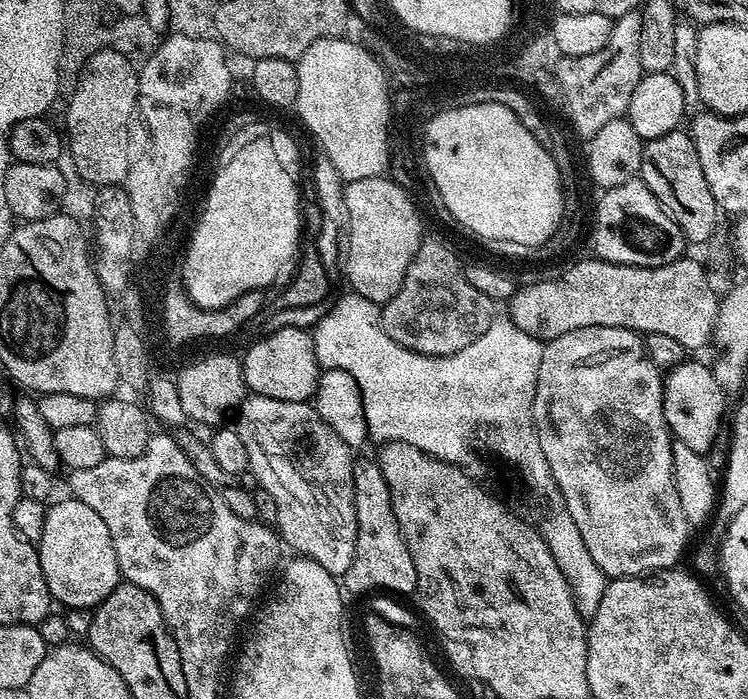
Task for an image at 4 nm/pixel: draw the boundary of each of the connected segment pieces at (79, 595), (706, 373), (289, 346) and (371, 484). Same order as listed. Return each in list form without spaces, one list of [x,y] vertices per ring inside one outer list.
[[[71,498],[58,500],[46,511],[46,526],[42,526],[42,538],[38,542],[48,594],[57,605],[92,610],[122,582],[114,542],[110,542],[106,522],[86,502]]]
[[[688,358],[684,363],[675,365],[663,377],[663,381],[664,417],[668,423],[669,432],[675,439],[686,442],[686,446],[690,446],[690,450],[705,454],[711,453],[712,443],[715,442],[716,435],[720,432],[720,419],[724,416],[724,400],[726,400],[726,393],[722,390],[722,386],[718,386],[711,367],[707,363],[699,364],[698,361]]]
[[[280,328],[261,338],[242,356],[244,382],[249,393],[278,398],[286,402],[308,402],[316,395],[316,383],[322,371],[314,352],[311,331],[300,328]]]
[[[357,459],[352,466],[354,478],[354,547],[350,552],[348,572],[342,577],[345,589],[352,592],[372,592],[375,588],[385,588],[388,592],[416,591],[416,571],[414,558],[406,546],[406,538],[394,518],[394,506],[390,502],[390,486],[382,478],[382,470],[375,459]]]

